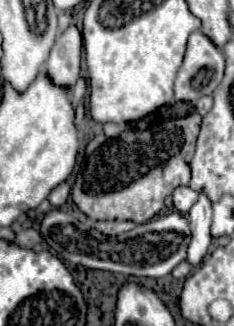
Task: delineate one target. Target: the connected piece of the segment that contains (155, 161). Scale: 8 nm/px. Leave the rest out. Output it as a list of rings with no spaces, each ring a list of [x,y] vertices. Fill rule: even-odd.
[[[193,113],[181,119],[169,119],[161,125],[153,125],[145,131],[139,129],[125,129],[123,133],[115,137],[105,137],[95,135],[85,151],[85,165],[81,171],[81,177],[75,179],[73,185],[73,201],[75,205],[89,217],[89,219],[121,219],[121,221],[133,221],[133,223],[145,223],[151,217],[155,217],[163,205],[165,197],[173,193],[173,189],[181,185],[189,185],[191,179],[191,167],[189,159],[195,153],[195,141],[199,135],[199,125],[201,125],[201,115]],[[137,169],[147,169],[143,175],[137,175]]]

